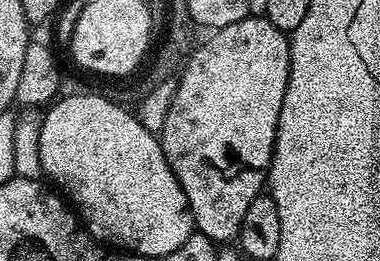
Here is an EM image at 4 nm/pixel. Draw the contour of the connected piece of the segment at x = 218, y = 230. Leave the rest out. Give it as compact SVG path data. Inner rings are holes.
M249 17L234 25L217 27L209 35L212 36L192 51L179 72L176 96L158 138L170 169L186 193L195 230L213 243L223 245L227 239L235 240L239 236L250 201L265 190L278 113L282 113L282 97L286 97L290 49L289 36L266 17Z

